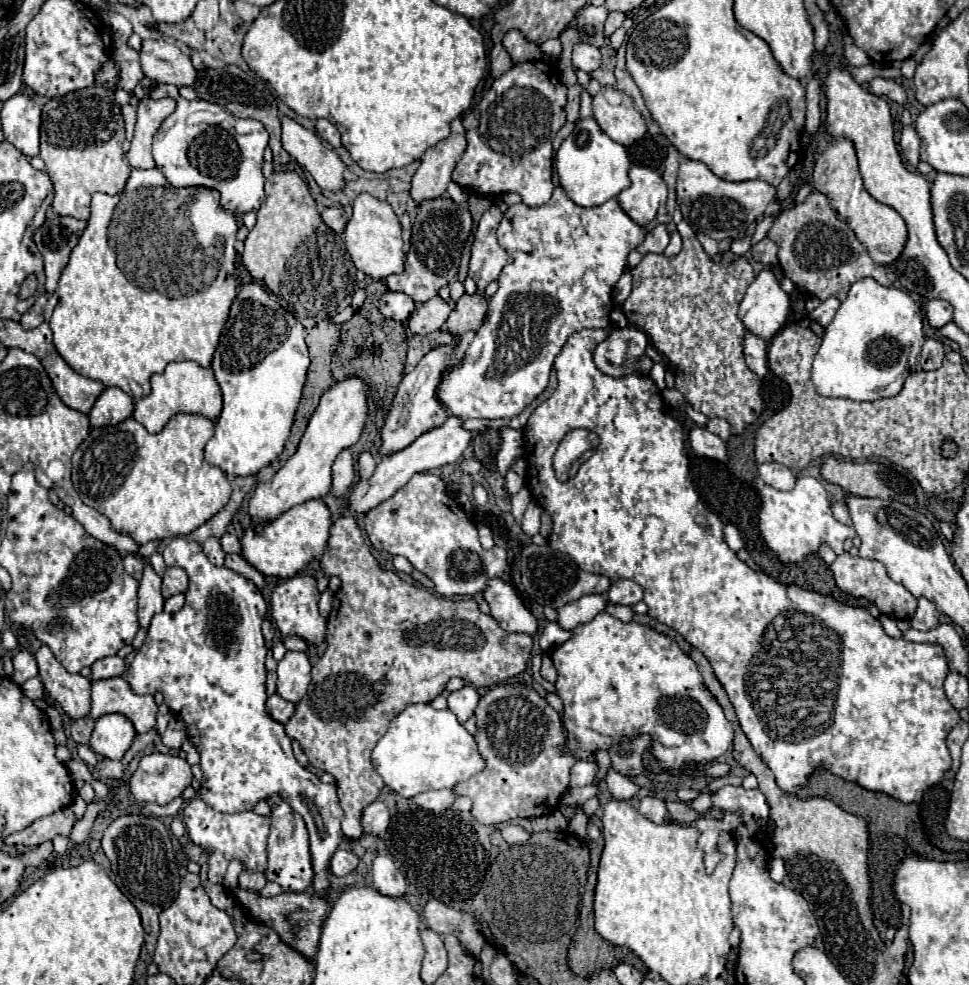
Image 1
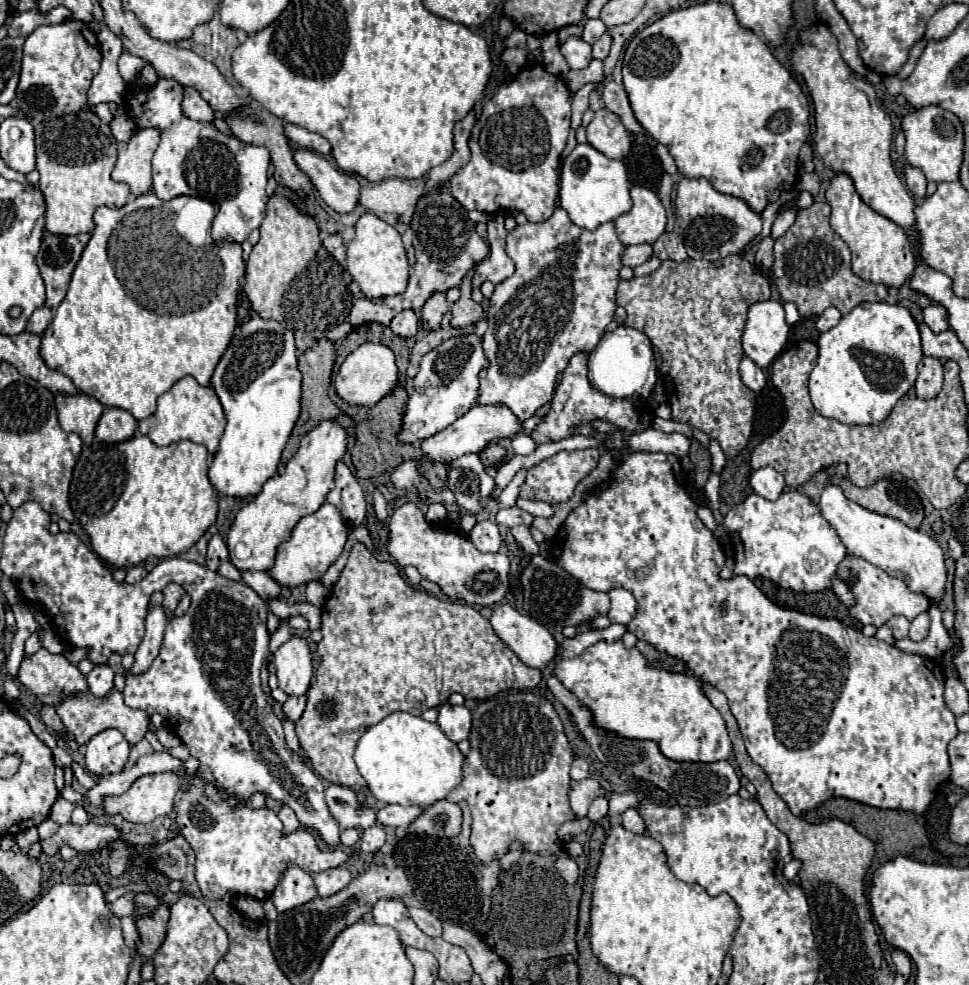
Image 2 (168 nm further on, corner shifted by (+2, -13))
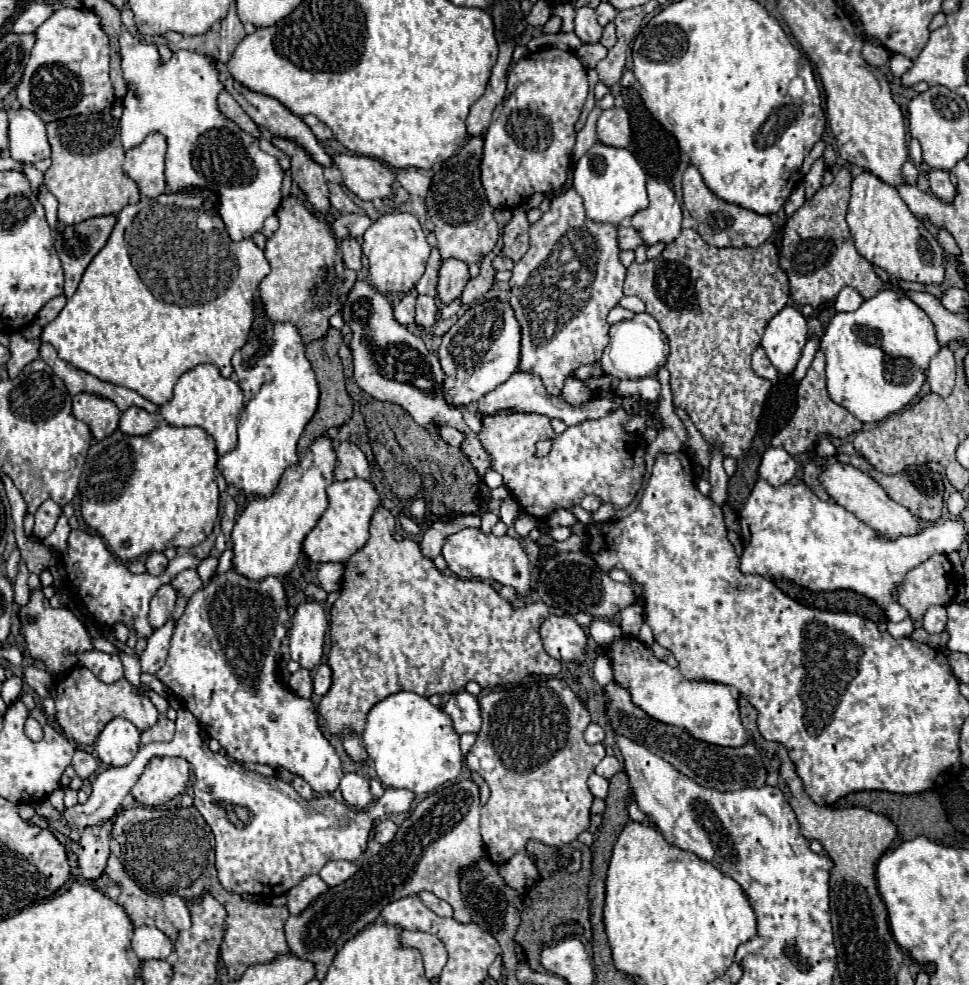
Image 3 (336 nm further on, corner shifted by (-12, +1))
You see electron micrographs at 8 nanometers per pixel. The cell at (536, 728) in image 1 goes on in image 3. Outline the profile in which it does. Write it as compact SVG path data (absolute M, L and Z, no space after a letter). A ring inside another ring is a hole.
M532 678L492 690L478 702L482 710L482 728L464 762L468 770L478 772L490 788L490 798L482 806L480 818L480 834L490 860L496 864L510 860L516 852L526 848L528 840L538 840L552 848L574 842L590 822L594 796L590 794L586 780L606 756L602 744L590 746L584 742L584 730L590 724L590 714L580 698L558 678Z

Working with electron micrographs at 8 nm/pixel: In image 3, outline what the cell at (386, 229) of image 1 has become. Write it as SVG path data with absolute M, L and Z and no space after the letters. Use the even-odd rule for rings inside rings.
M408 212L382 214L362 236L362 252L370 262L370 280L384 294L404 294L414 290L422 278L430 246L418 220Z

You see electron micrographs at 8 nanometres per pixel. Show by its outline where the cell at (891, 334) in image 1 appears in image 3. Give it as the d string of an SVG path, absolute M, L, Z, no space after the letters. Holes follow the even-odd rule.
M880 290L874 298L862 302L858 310L836 314L820 340L820 348L826 354L826 378L830 398L850 410L858 420L878 422L908 406L910 400L920 392L926 380L928 362L940 350L940 344L936 342L932 320L918 304L914 304L902 292Z

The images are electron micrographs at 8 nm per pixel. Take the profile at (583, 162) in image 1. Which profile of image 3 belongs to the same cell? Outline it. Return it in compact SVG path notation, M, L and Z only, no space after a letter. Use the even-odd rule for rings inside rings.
M596 142L576 164L574 188L584 200L588 218L596 222L610 222L618 226L624 218L634 216L638 210L648 206L646 196L646 172L626 148L606 146Z

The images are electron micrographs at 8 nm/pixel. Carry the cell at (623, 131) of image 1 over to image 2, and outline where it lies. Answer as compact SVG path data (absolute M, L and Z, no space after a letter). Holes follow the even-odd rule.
M598 110L586 128L588 144L608 158L622 160L630 152L630 134L610 110Z

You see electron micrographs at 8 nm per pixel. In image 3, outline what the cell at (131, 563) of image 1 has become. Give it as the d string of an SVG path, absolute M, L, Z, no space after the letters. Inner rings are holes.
M150 552L144 564L146 564L146 570L150 574L162 574L164 568L166 568L166 564L168 564L168 558L162 552Z

